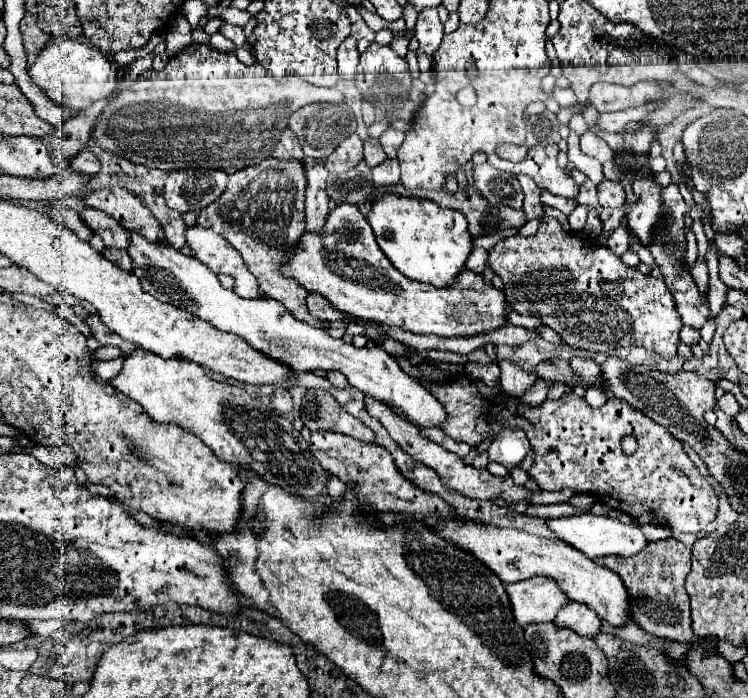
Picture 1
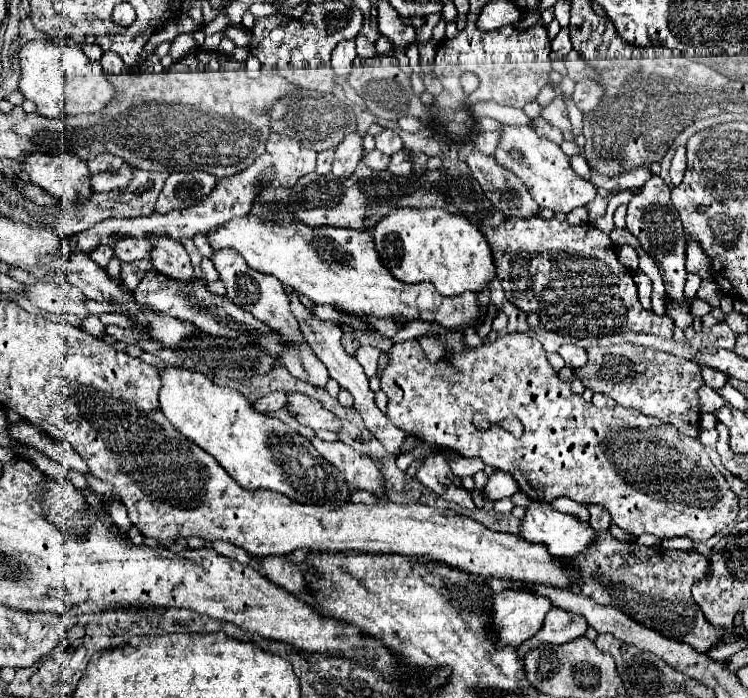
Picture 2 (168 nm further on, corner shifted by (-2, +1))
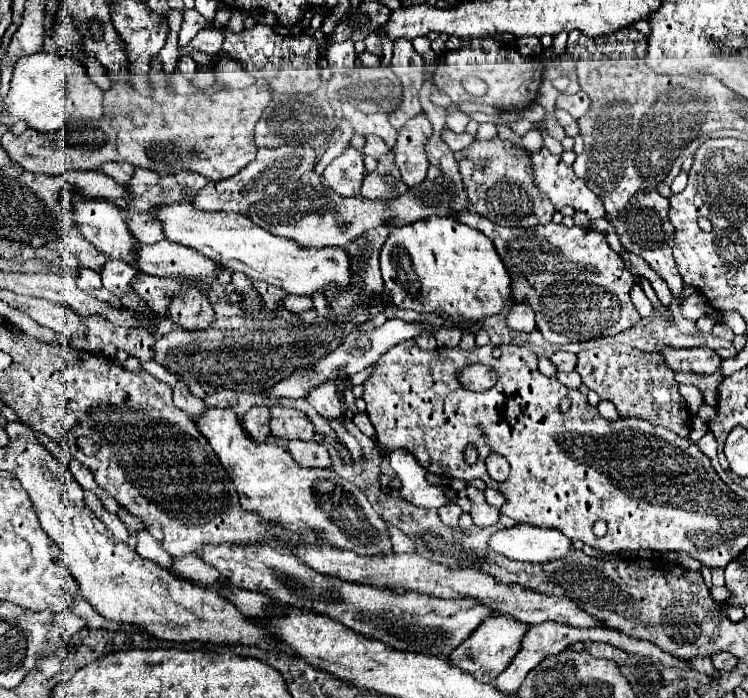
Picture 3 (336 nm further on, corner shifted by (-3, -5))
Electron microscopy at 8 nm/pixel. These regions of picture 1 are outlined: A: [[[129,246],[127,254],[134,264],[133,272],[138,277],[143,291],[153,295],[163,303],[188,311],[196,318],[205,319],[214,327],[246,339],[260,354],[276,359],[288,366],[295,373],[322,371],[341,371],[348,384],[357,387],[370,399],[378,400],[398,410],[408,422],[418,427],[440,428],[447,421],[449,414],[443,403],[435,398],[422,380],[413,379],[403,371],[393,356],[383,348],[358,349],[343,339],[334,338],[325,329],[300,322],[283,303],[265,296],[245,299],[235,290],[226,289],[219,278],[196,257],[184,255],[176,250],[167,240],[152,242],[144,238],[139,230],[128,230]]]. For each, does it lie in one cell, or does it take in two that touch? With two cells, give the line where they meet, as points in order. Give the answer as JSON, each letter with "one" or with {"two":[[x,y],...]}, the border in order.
{"A":"one"}

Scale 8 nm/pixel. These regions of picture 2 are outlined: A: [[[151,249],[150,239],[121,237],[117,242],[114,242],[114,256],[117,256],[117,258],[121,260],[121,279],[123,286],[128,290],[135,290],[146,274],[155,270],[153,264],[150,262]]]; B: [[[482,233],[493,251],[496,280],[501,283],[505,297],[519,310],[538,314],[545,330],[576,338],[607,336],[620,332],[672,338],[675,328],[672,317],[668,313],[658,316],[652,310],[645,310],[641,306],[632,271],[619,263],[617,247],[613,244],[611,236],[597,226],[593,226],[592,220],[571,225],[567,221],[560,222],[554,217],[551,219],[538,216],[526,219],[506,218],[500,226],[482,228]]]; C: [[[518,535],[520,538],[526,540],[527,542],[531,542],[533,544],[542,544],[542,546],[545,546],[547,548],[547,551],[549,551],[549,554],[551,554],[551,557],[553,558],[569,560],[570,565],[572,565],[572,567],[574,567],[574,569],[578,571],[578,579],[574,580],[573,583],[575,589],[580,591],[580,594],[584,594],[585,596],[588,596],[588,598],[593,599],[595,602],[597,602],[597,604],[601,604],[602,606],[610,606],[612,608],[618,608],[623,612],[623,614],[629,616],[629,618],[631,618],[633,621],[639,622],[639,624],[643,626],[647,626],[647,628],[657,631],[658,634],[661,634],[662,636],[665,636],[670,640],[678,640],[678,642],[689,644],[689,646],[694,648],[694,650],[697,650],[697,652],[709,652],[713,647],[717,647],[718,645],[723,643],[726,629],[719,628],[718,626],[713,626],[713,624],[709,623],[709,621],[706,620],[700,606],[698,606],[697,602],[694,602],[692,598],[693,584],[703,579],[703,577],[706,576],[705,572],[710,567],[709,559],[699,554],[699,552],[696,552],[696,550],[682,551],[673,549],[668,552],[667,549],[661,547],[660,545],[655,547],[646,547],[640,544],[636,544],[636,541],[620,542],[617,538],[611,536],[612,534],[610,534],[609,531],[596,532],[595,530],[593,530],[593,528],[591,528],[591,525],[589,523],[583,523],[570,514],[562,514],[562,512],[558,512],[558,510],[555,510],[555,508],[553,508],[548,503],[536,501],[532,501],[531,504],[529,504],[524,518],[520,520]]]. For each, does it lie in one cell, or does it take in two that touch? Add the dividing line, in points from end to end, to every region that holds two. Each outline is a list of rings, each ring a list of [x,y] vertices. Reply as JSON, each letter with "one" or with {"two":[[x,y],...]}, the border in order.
{"A":{"two":[[149,259],[144,258],[122,263]]},"B":"one","C":{"two":[[596,532],[593,539],[580,552],[577,552],[568,559]]}}

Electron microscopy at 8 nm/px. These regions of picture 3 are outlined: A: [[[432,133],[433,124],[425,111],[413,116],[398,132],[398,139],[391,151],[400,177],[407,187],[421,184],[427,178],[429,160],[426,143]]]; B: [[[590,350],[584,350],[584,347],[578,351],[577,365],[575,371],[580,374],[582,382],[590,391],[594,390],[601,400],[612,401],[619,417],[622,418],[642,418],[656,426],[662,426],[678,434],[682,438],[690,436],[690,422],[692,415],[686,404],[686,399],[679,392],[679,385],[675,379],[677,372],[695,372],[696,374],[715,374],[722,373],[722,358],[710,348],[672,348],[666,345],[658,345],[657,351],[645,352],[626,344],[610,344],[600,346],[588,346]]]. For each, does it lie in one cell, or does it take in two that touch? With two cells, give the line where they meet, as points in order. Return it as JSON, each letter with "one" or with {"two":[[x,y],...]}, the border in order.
{"A":"one","B":{"two":[[657,350],[665,361],[674,373]]}}

